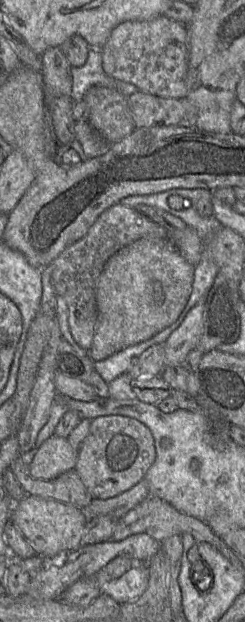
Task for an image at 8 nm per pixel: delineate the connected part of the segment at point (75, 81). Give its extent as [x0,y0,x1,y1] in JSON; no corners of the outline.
[70,47,139,102]

